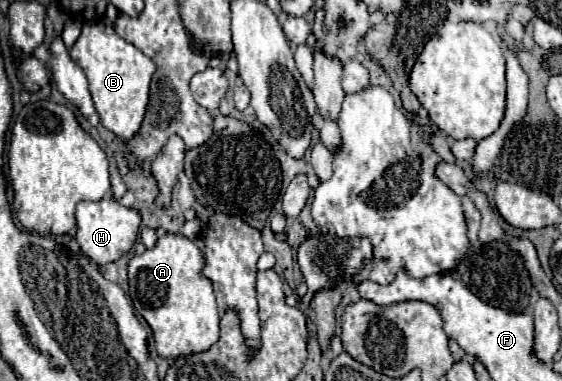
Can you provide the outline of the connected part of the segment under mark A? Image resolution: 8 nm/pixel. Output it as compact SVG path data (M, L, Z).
M163 233L153 249L129 259L133 307L153 329L157 353L165 359L207 351L219 339L219 309L211 279L203 277L205 255L181 233Z

